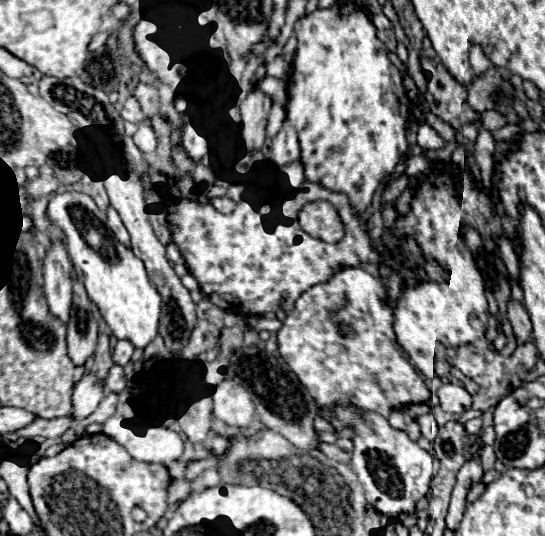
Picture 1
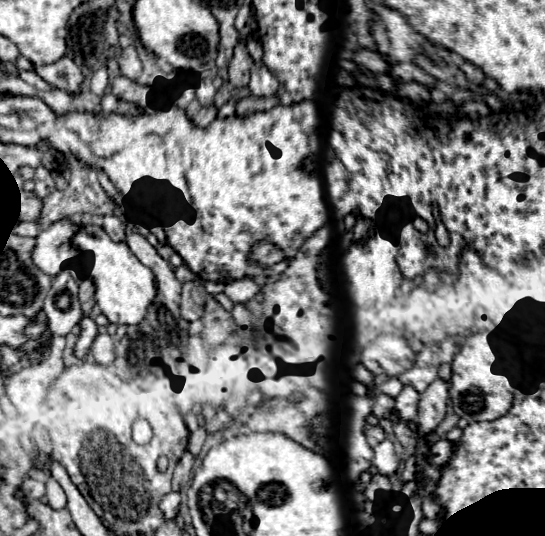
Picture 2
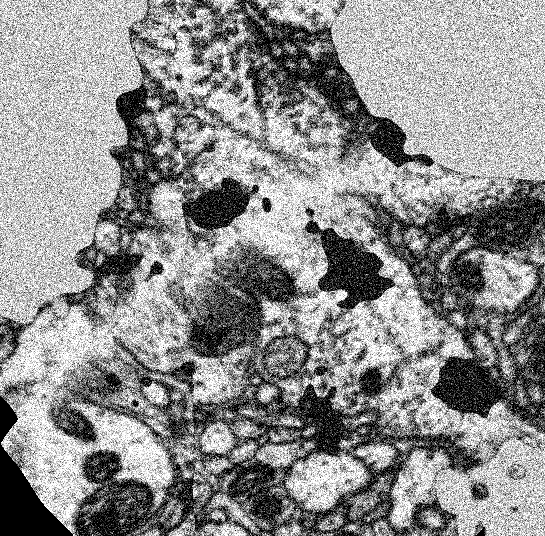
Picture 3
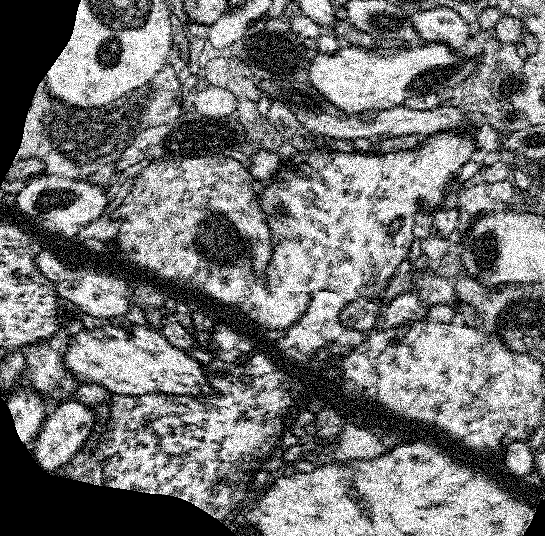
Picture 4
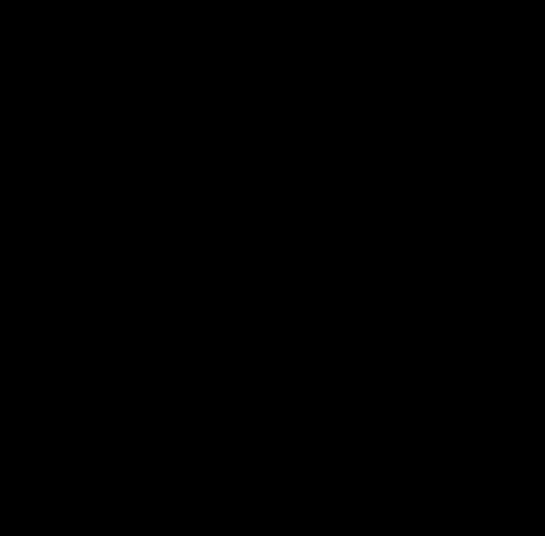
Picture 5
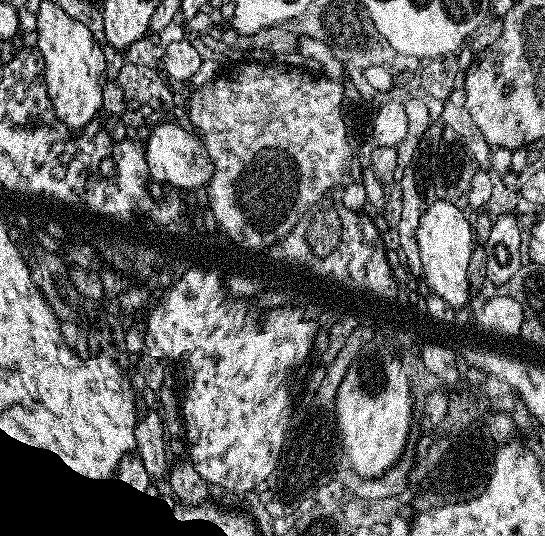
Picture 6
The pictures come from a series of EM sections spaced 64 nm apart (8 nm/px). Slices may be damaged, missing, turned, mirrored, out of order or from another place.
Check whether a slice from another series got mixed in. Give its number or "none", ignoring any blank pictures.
none

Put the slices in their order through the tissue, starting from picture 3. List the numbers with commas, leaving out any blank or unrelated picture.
3, 6, 2, 4, 1

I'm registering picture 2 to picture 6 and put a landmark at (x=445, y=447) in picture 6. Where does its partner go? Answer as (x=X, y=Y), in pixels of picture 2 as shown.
(x=112, y=37)

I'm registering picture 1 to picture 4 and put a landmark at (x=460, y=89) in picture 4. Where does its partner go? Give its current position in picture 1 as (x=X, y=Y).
(x=94, y=204)

